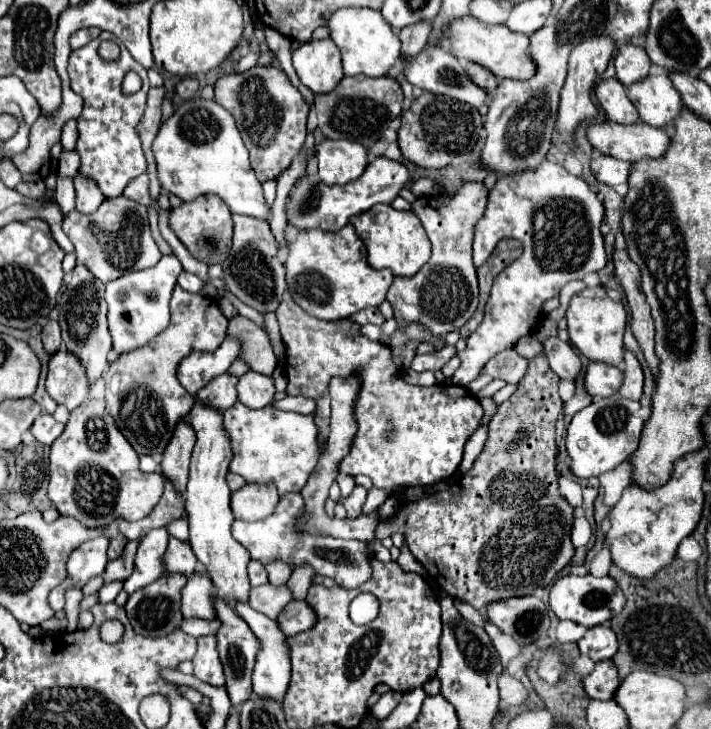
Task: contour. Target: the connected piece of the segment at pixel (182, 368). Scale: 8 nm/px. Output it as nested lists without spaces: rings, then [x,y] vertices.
[[[227,338],[215,352],[193,352],[177,368],[181,386],[195,396],[197,390],[207,386],[217,374],[223,374],[239,354],[239,340]]]

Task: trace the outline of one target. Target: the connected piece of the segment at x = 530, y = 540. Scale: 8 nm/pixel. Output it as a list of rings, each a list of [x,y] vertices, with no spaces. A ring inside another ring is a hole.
[[[545,356],[531,358],[529,370],[519,382],[519,390],[511,400],[503,402],[491,418],[487,444],[473,468],[459,484],[449,486],[445,492],[425,496],[415,504],[399,508],[393,520],[383,524],[381,536],[377,538],[381,540],[393,532],[401,532],[409,542],[411,554],[425,566],[441,590],[455,600],[471,604],[479,612],[483,612],[489,602],[533,594],[537,584],[539,588],[549,586],[557,572],[561,572],[573,558],[571,522],[575,508],[561,496],[559,474],[555,468],[555,430],[561,412],[563,400],[559,396],[557,374],[553,374]]]

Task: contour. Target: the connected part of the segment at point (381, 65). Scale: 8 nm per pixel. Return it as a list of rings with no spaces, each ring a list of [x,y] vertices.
[[[369,8],[337,10],[327,22],[327,26],[331,28],[331,38],[341,50],[345,76],[365,74],[369,78],[377,78],[377,76],[381,78],[381,76],[387,76],[391,66],[399,60],[401,42],[377,10],[369,10]]]

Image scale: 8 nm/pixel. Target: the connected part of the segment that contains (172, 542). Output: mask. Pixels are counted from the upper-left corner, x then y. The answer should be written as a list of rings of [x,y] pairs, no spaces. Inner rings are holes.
[[[175,536],[169,538],[169,546],[167,546],[163,560],[165,560],[165,572],[181,572],[189,576],[197,568],[197,558],[189,542],[177,540]]]

